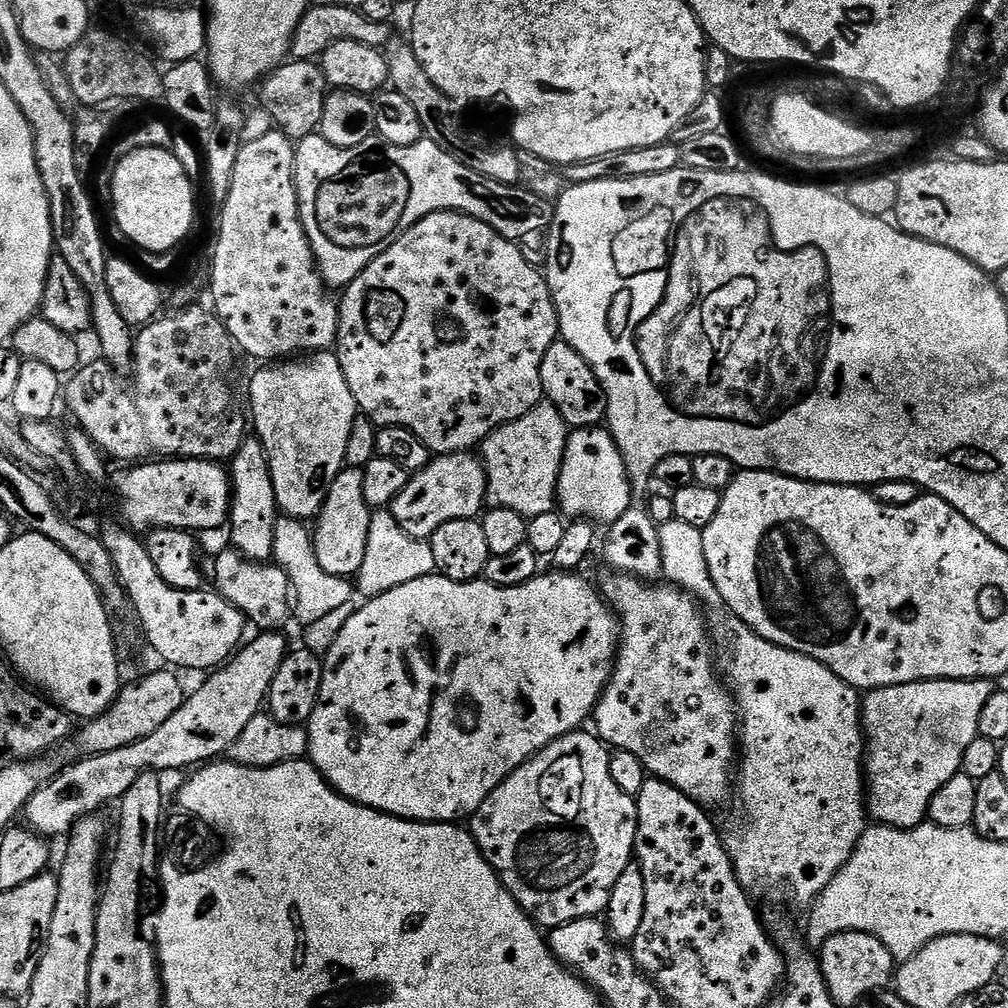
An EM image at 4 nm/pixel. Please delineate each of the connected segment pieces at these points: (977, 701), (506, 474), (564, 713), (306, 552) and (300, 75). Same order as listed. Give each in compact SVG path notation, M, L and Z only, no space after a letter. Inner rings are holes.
M915 680L912 684L873 688L863 697L862 727L866 737L866 755L862 767L866 773L866 812L871 819L872 816L876 819L873 821L886 828L912 828L928 820L928 807L934 794L938 794L938 790L942 790L942 786L946 786L950 778L961 772L962 754L966 754L966 746L970 746L970 742L974 742L978 736L978 714L982 714L982 706L986 706L986 698L990 698L993 690L991 680Z
M535 404L522 418L494 430L482 445L482 463L488 475L487 503L531 518L557 507L556 483L560 477L562 458L570 435L567 422L554 405Z
M551 570L551 571L552 571L552 572L548 572L548 573L546 573L546 572L547 572L547 571L545 571L545 572L544 572L544 573L543 573L543 574L538 574L538 575L536 575L536 576L535 576L535 578L534 578L534 579L532 579L532 580L531 580L531 581L530 581L530 582L526 582L526 583L525 583L525 584L523 584L523 585L522 585L522 586L506 586L506 587L505 587L505 588L499 588L499 587L498 587L498 586L494 586L494 585L493 585L493 584L491 584L491 583L490 583L490 581L488 581L488 580L486 580L486 579L483 579L483 578L481 578L481 579L478 579L478 580L470 580L470 581L468 581L468 583L466 583L466 584L463 584L463 583L462 583L462 582L458 582L458 581L457 581L457 580L451 580L451 579L450 579L450 578L446 578L446 577L445 577L445 576L441 576L441 575L439 575L439 574L433 574L433 575L431 575L431 576L427 576L427 577L426 577L426 578L418 578L418 579L417 579L417 580L415 580L415 581L414 581L414 582L406 582L406 586L394 586L394 590L386 590L386 594L382 594L382 595L381 595L381 596L374 596L374 597L371 597L371 598L368 598L368 599L365 599L365 600L364 600L364 601L363 601L363 603L364 603L364 605L362 605L362 606L361 606L361 608L360 608L360 609L358 609L358 610L357 610L357 612L356 612L356 613L354 613L354 614L353 614L353 616L352 616L352 617L350 617L350 618L349 618L349 620L348 620L348 621L346 621L346 622L345 622L345 624L344 624L344 625L342 625L342 626L341 626L341 628L340 628L340 633L338 633L338 634L337 634L337 636L336 636L336 637L334 637L334 638L333 638L333 640L332 640L332 645L330 645L330 646L329 646L329 648L328 648L328 653L326 653L326 654L325 654L325 653L323 653L323 656L322 656L322 659L323 659L323 661L324 661L324 673L323 673L323 674L322 674L322 690L321 690L321 691L320 691L320 693L319 693L319 694L318 694L318 702L317 702L317 703L316 703L316 709L314 709L314 710L313 710L313 711L312 711L312 717L311 717L311 718L309 718L309 720L308 720L308 723L307 723L307 725L306 725L306 727L307 727L307 729L308 729L308 755L307 755L307 759L308 759L308 760L309 760L309 761L310 761L310 762L311 762L311 763L312 763L312 765L313 765L313 766L315 766L315 767L316 767L316 769L318 769L318 770L319 770L319 772L321 772L321 774L323 774L323 776L324 776L324 780L325 780L325 781L326 781L326 782L327 782L327 783L328 783L328 784L329 784L329 786L331 786L331 788L332 788L332 789L334 789L334 790L335 790L335 791L336 791L336 792L337 792L337 794L338 794L338 795L339 795L339 796L344 796L344 797L346 797L346 799L347 799L347 800L352 800L352 801L353 801L353 802L355 802L355 804L361 804L361 805L362 805L362 806L366 806L366 807L367 807L367 808L372 808L372 809L374 809L374 810L375 810L375 812L384 812L384 813L386 813L386 814L387 814L387 815L388 815L388 816L397 816L397 817L398 817L398 818L402 818L402 819L403 819L403 820L422 820L422 821L425 821L425 822L456 822L456 821L459 821L459 820L460 820L460 819L461 819L461 818L460 818L460 817L459 817L459 816L464 816L464 818L470 818L470 817L472 817L472 816L473 816L473 814L475 814L475 813L476 813L476 811L477 811L477 810L478 810L478 806L482 806L482 802L486 802L486 798L490 798L490 794L491 794L491 793L492 793L492 792L493 792L493 791L494 791L494 790L495 790L495 788L496 788L496 787L498 787L498 786L499 786L499 785L500 785L500 784L501 784L501 783L502 783L502 782L503 782L503 780L505 780L505 779L506 779L506 777L507 777L507 776L509 776L509 774L510 774L510 773L512 773L512 772L513 772L513 771L514 771L514 770L518 770L518 766L522 766L522 765L523 765L523 764L525 764L525 762L527 762L527 760L529 760L529 758L531 758L531 757L532 757L532 756L537 756L537 754L539 754L539 752L540 752L540 751L542 751L542 749L543 749L543 748L545 748L545 747L546 747L546 746L550 746L550 742L554 742L554 741L555 741L555 740L557 740L557 739L558 739L558 738L562 738L562 737L563 737L563 736L565 736L565 735L566 735L566 734L570 734L570 733L571 733L571 732L574 732L574 731L577 731L577 730L580 730L580 729L583 729L583 728L584 728L584 727L585 727L585 725L587 725L587 724L584 724L584 723L586 723L586 722L587 722L587 720L588 720L588 723L589 723L589 720L590 720L590 717L591 717L591 716L592 716L592 715L593 715L593 713L595 713L595 711L596 711L596 703L598 703L598 702L599 702L599 700L600 700L600 695L602 695L602 694L603 694L603 692L604 692L604 688L605 688L605 687L606 687L606 685L608 685L608 681L609 681L609 679L610 679L610 677L611 677L611 675L612 675L612 673L613 673L613 671L614 671L614 669L615 669L615 667L616 667L616 657L617 657L617 655L618 655L618 649L619 649L619 647L620 647L620 641L621 641L621 639L622 639L622 625L621 625L621 623L620 623L620 621L619 621L619 619L617 619L617 617L616 617L616 616L615 616L615 615L614 615L614 613L613 613L613 611L612 611L612 609L611 609L611 608L609 608L609 607L608 607L608 605L607 605L607 603L606 603L606 601L605 601L605 599L604 599L604 597L603 597L603 596L601 596L601 595L600 595L600 593L599 593L599 591L598 591L598 588L597 588L597 585L596 585L596 584L595 584L595 583L593 583L593 584L591 584L591 582L590 582L590 581L588 581L588 580L583 580L583 578L582 578L582 577L580 577L580 576L576 576L576 575L580 575L580 574L573 574L573 573L572 573L572 572L571 572L571 571L568 571L568 570Z
M281 515L274 526L274 546L272 560L287 575L291 595L294 597L294 620L300 624L320 624L327 616L340 612L354 596L354 584L351 579L331 576L318 566L318 560L312 549L312 533L303 519Z
M310 60L281 63L264 77L259 88L260 104L265 108L263 111L267 119L271 123L273 120L276 123L273 125L286 133L292 141L299 142L319 129L322 122L322 106L326 106L326 98L330 91L324 69L319 63Z

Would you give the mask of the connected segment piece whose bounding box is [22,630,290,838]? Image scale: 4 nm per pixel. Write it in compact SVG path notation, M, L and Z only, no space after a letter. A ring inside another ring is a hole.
M264 630L259 633L260 637L257 640L250 641L251 639L249 639L231 657L227 666L215 669L207 677L209 680L193 696L191 693L185 699L184 705L178 710L174 710L174 714L170 714L170 718L166 718L166 722L162 722L162 726L158 726L158 730L154 730L154 734L150 734L145 740L139 740L130 746L122 746L118 750L85 755L80 758L84 760L70 765L65 772L64 769L57 771L56 776L44 787L38 789L34 798L30 798L30 802L24 808L22 816L23 819L28 819L26 821L27 827L41 838L49 838L48 836L67 837L68 833L72 831L72 827L83 816L99 813L100 807L110 803L111 800L119 802L130 790L130 786L133 786L135 779L143 772L151 770L157 774L165 774L164 772L172 772L175 768L192 770L197 766L203 766L223 757L220 755L223 752L225 755L231 749L232 743L238 738L238 734L242 734L242 730L246 730L250 718L261 715L262 709L265 707L274 674L278 670L278 666L282 666L285 656L290 651L288 640L282 633L283 631L280 630Z

